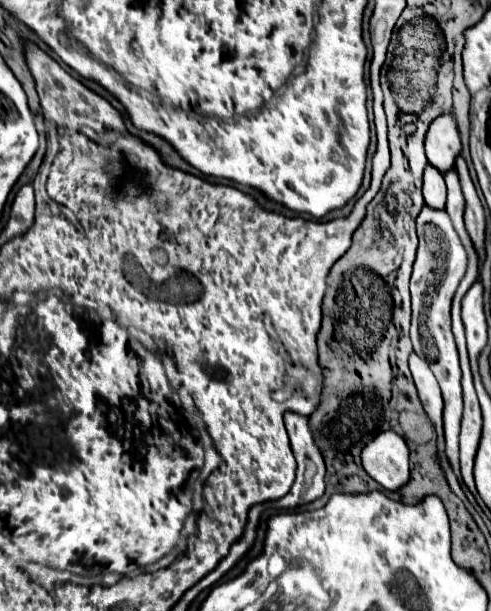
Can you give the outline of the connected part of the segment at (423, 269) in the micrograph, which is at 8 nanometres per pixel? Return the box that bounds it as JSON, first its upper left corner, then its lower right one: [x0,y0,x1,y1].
[410,206,466,476]

